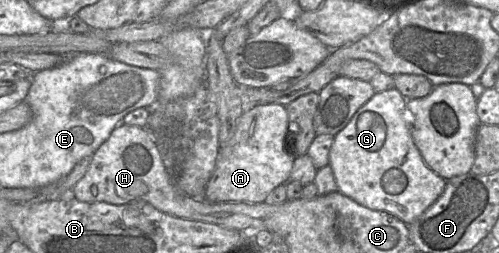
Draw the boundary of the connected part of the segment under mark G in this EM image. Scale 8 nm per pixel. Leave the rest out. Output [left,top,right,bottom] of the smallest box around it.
[329,89,446,224]

